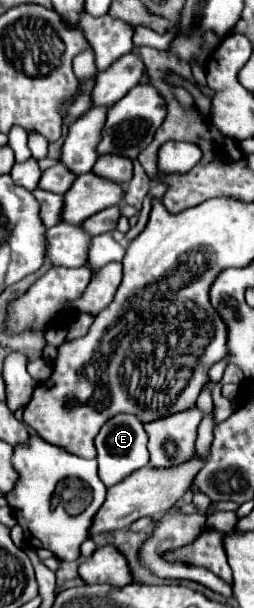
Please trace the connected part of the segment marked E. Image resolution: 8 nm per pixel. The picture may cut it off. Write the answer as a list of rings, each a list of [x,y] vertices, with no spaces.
[[[115,415],[109,419],[99,435],[95,437],[95,447],[97,447],[97,461],[99,461],[99,477],[101,481],[111,487],[125,477],[129,477],[133,471],[145,467],[149,463],[149,451],[147,451],[147,433],[143,429],[143,423],[135,415]]]

